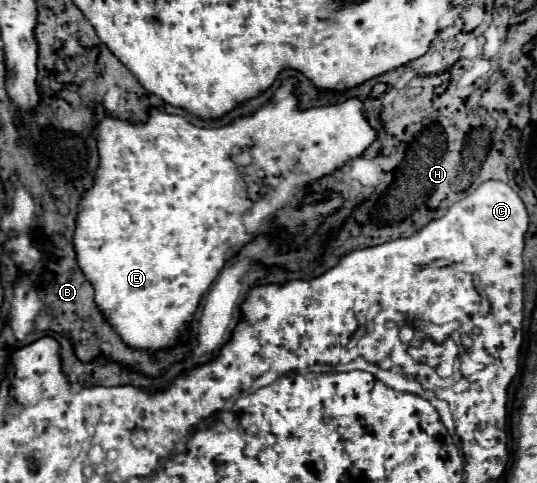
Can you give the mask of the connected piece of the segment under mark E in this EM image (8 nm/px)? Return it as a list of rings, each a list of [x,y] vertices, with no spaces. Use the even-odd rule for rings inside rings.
[[[294,80],[284,82],[276,94],[274,94],[274,102],[262,106],[256,114],[248,116],[248,118],[240,118],[228,126],[222,128],[196,128],[192,126],[186,118],[182,116],[174,116],[174,114],[164,114],[160,110],[150,110],[150,120],[146,124],[130,124],[130,122],[122,122],[122,120],[114,120],[114,118],[106,118],[104,116],[104,108],[98,106],[98,118],[100,124],[94,128],[96,136],[98,136],[98,154],[100,154],[100,166],[98,166],[98,180],[94,184],[94,188],[90,188],[90,192],[86,192],[86,196],[82,196],[80,206],[84,208],[78,214],[76,220],[76,232],[74,232],[74,248],[76,248],[76,260],[82,268],[82,272],[86,272],[86,278],[94,284],[94,300],[98,304],[98,308],[102,308],[102,312],[106,314],[106,318],[110,320],[110,324],[114,324],[116,332],[122,336],[124,344],[130,344],[132,348],[144,348],[144,350],[160,350],[160,348],[168,348],[174,346],[178,342],[178,338],[186,332],[184,324],[188,320],[192,320],[196,306],[200,302],[200,296],[210,288],[210,284],[214,282],[214,278],[218,276],[220,268],[226,262],[226,254],[230,248],[234,248],[234,244],[242,244],[250,240],[250,234],[246,232],[246,226],[242,224],[242,216],[250,212],[252,204],[260,198],[266,198],[270,192],[262,192],[260,184],[270,184],[270,188],[278,186],[290,172],[300,174],[300,176],[310,176],[310,180],[318,180],[324,174],[330,174],[332,170],[336,170],[338,166],[346,164],[350,158],[360,156],[370,142],[376,138],[374,130],[370,128],[368,120],[364,118],[362,112],[362,102],[358,102],[356,98],[350,98],[342,104],[336,106],[322,106],[322,108],[312,108],[312,110],[296,110],[298,98],[292,94],[292,88],[296,86]],[[240,152],[248,152],[252,156],[252,164],[250,166],[240,166],[232,160],[234,154]]]

